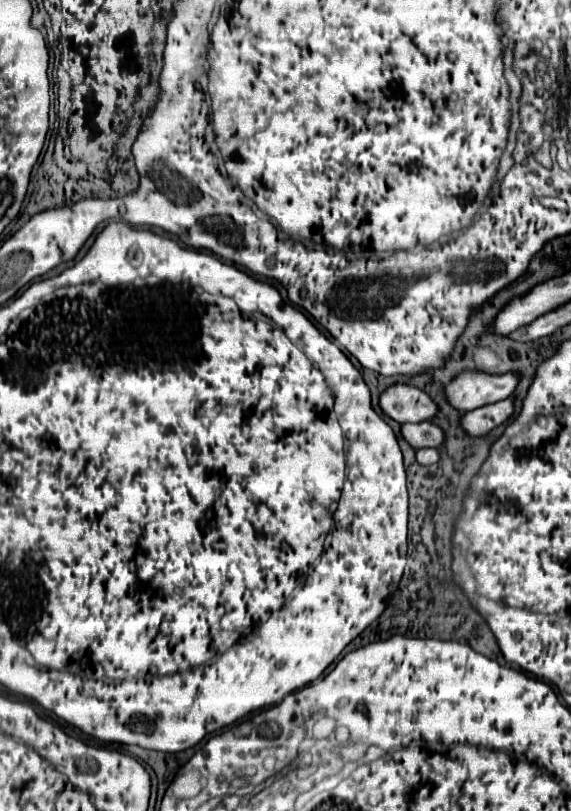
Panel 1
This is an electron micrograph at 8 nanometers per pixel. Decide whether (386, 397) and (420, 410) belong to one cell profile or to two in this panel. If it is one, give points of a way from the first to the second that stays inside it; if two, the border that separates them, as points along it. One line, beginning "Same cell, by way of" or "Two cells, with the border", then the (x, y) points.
Same cell, by way of (403, 401)

